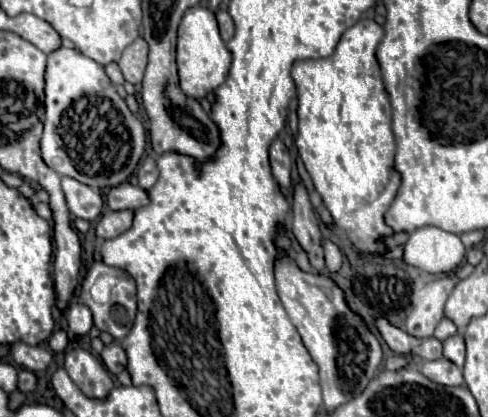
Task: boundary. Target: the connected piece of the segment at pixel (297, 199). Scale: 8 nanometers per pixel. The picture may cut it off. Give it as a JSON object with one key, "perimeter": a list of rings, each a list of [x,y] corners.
{"perimeter":[[[302,182],[294,186],[294,202],[292,202],[292,232],[300,246],[308,252],[310,264],[316,272],[324,270],[324,250],[320,246],[320,228],[316,212],[310,204],[308,190]]]}

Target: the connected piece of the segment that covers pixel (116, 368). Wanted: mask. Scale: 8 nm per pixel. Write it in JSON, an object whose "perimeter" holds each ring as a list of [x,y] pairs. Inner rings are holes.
{"perimeter":[[[116,342],[110,344],[110,346],[104,346],[100,358],[102,358],[104,366],[108,368],[108,372],[114,374],[114,376],[118,376],[126,368],[126,352]]]}

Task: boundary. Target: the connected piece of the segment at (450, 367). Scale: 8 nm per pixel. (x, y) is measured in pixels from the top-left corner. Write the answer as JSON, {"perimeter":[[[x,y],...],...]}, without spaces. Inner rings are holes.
{"perimeter":[[[446,358],[424,362],[420,366],[420,372],[426,378],[430,378],[432,382],[436,382],[436,384],[444,384],[444,386],[460,386],[460,384],[464,384],[462,370],[454,362],[446,360]]]}

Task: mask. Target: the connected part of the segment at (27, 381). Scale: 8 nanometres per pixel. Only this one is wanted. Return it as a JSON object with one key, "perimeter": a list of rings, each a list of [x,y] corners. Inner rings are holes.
{"perimeter":[[[26,369],[19,370],[18,373],[18,389],[27,394],[32,392],[37,386],[37,379],[35,375]]]}

